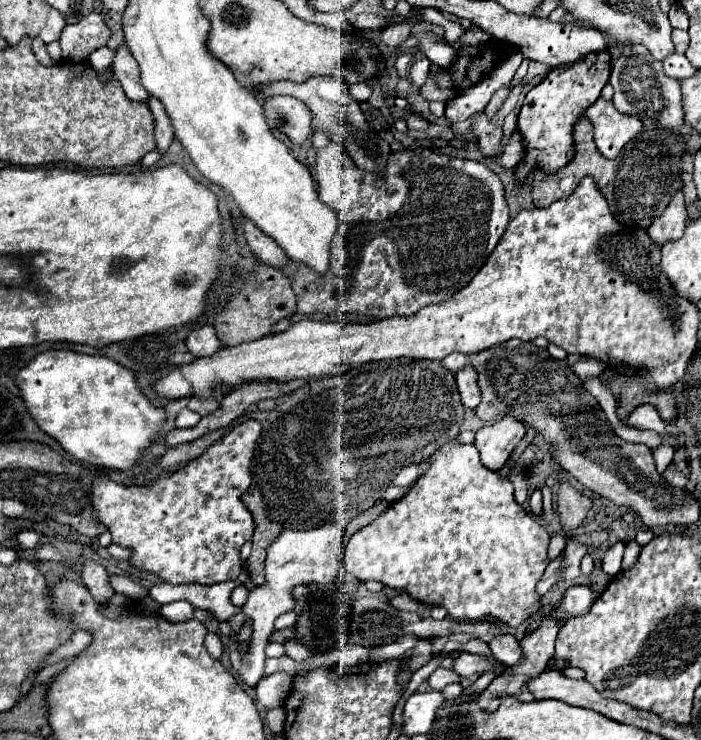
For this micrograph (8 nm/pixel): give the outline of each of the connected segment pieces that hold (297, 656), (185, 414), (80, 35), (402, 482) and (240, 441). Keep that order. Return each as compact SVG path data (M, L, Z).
M287 640L287 642L283 642L283 648L285 648L285 654L297 662L303 662L311 656L311 652L299 640Z
M183 408L179 414L177 414L177 420L175 420L175 424L177 424L177 428L193 428L197 422L199 422L199 414L197 412L191 412L189 408Z
M97 12L87 14L81 22L77 24L67 24L61 32L61 50L63 50L63 60L69 62L81 62L87 60L91 50L105 46L109 38L109 28L103 22L103 16Z
M409 464L399 470L399 474L393 478L395 486L409 486L417 480L417 464Z
M247 420L233 426L223 438L211 444L201 456L187 462L175 474L161 478L151 486L119 486L111 482L107 476L97 476L93 480L93 508L97 510L99 520L111 532L113 544L131 548L133 558L131 564L143 570L149 570L163 578L169 584L219 584L237 580L241 574L239 548L253 534L253 518L249 510L239 502L241 494L251 484L251 458L255 452L255 442L261 434L261 424L257 420Z

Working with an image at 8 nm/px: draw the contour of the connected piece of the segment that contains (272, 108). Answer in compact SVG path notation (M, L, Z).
M271 96L263 102L263 114L271 130L281 130L291 142L301 144L311 136L311 110L291 96Z

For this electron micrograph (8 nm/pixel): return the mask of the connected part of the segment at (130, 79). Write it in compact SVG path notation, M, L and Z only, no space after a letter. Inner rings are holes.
M121 44L115 50L115 58L113 58L113 74L117 76L117 80L121 82L127 98L131 100L139 100L145 102L149 92L139 84L139 66L135 62L135 58L131 56L127 44Z

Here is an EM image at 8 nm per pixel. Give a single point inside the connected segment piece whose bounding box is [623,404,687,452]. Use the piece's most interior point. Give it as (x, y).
(645, 416)

